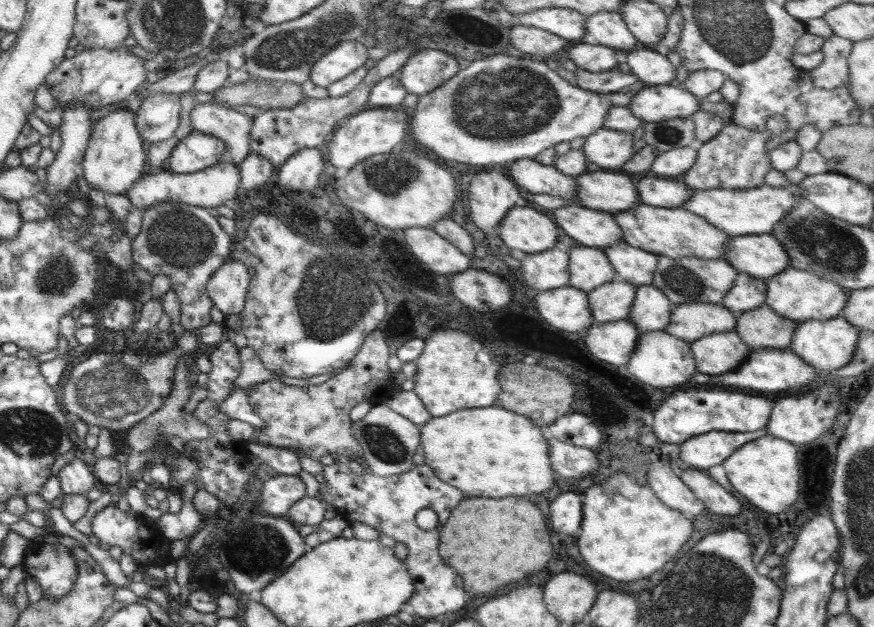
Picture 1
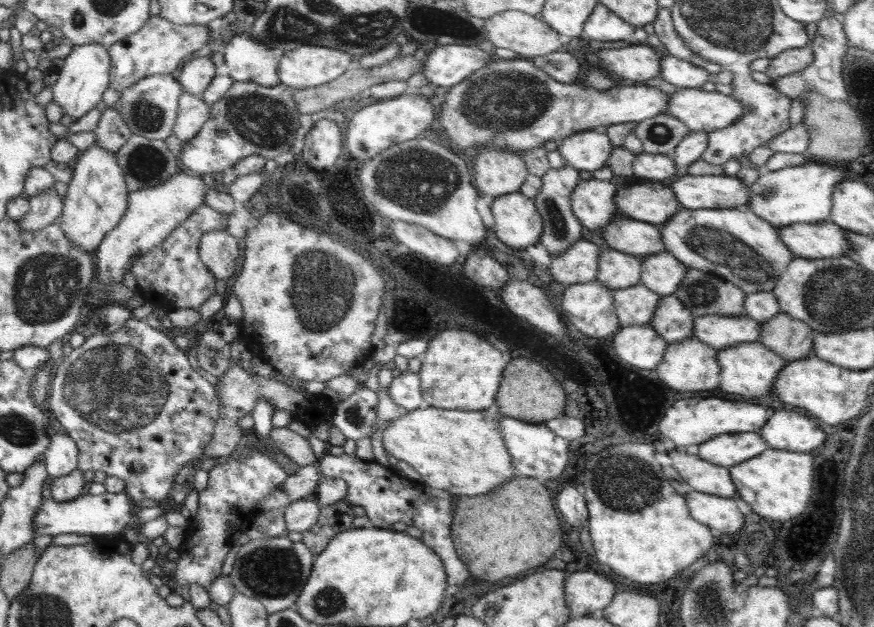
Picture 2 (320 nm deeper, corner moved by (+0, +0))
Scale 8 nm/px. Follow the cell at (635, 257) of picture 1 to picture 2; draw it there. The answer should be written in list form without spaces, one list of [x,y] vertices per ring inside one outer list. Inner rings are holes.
[[[668,251],[638,256],[641,260],[641,282],[660,296],[674,295],[686,276],[688,267]]]

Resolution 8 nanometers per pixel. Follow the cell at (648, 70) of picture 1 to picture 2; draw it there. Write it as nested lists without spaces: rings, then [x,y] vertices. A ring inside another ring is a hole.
[[[662,53],[660,78],[678,87],[699,88],[712,77],[712,75],[684,59]]]

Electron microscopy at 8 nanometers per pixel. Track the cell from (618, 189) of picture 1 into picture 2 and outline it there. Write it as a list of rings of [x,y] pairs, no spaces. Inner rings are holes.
[[[659,181],[617,186],[615,203],[618,214],[656,227],[664,224],[681,207],[674,191]]]

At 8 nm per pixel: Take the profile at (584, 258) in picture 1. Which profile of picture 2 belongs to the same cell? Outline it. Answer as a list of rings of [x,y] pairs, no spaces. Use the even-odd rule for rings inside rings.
[[[610,247],[601,249],[597,280],[610,290],[624,289],[641,282],[641,260]]]

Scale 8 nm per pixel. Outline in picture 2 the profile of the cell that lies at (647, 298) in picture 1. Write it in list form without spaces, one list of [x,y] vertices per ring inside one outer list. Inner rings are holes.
[[[674,295],[661,296],[650,327],[664,342],[676,343],[692,337],[694,317]]]

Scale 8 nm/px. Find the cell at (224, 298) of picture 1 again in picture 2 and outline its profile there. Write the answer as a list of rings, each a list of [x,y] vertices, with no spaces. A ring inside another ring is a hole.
[[[226,229],[204,233],[199,242],[199,257],[216,280],[228,280],[236,272],[240,258],[238,239]]]

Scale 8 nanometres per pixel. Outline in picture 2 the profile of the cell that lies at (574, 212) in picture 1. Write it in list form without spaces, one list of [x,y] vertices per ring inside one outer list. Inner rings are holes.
[[[618,213],[611,218],[600,235],[610,248],[635,257],[665,251],[658,227]]]

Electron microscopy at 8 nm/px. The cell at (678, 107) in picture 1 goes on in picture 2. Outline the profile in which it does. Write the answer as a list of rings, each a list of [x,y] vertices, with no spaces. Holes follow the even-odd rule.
[[[678,87],[674,94],[669,95],[666,113],[678,121],[682,121],[691,132],[708,132],[721,130],[734,124],[744,113],[745,106],[735,100],[732,95],[722,94],[719,91],[705,91],[699,88]]]

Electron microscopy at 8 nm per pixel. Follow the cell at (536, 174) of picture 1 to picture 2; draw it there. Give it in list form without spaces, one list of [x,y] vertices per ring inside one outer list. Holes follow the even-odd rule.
[[[580,179],[570,195],[574,216],[590,231],[600,233],[619,212],[615,203],[617,186],[600,179]]]

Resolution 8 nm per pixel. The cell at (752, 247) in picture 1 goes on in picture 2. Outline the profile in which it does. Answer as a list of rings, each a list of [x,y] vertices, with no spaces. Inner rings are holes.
[[[830,220],[794,223],[780,228],[781,241],[795,258],[844,257],[849,249],[845,229]]]

